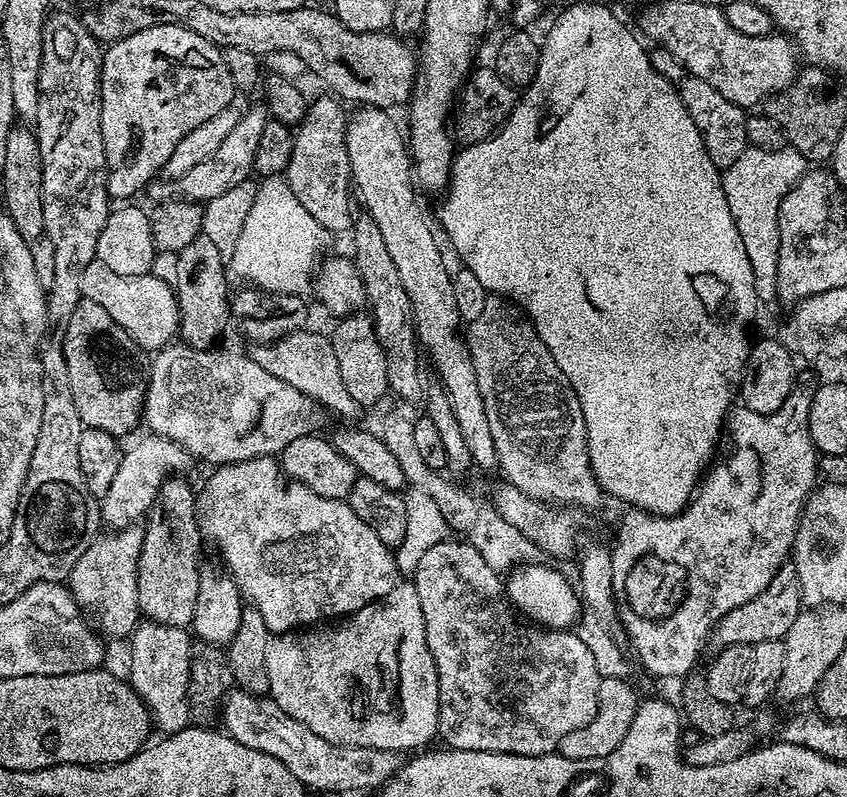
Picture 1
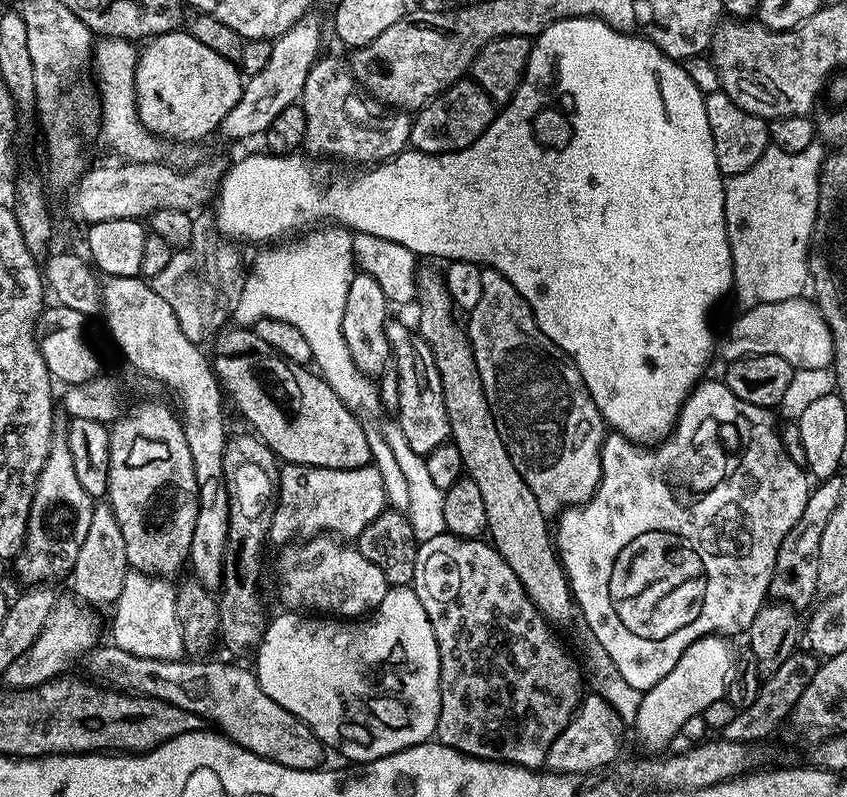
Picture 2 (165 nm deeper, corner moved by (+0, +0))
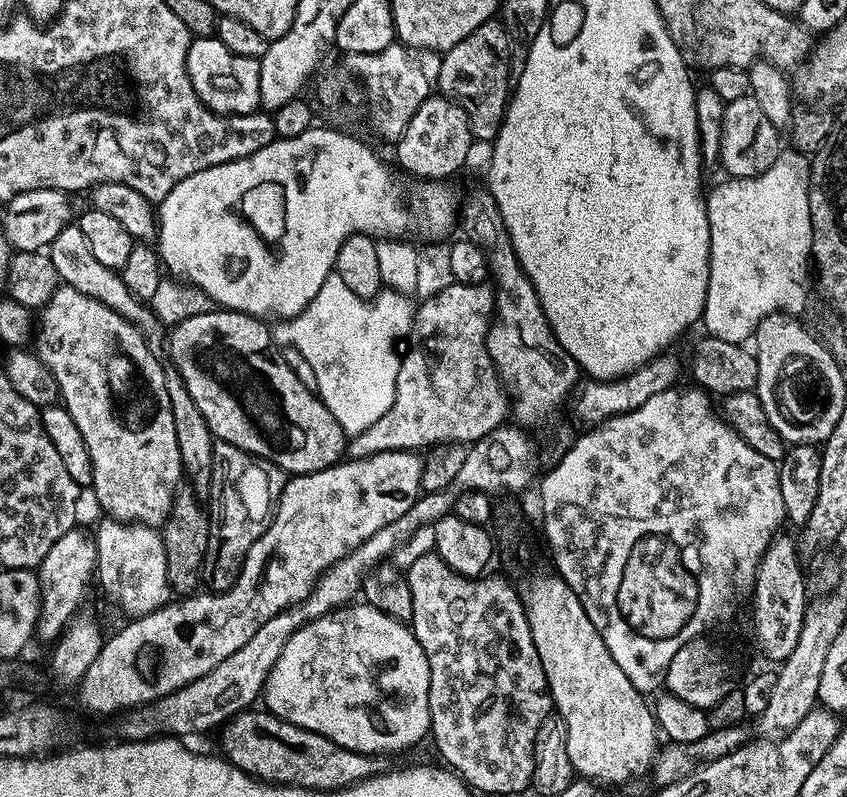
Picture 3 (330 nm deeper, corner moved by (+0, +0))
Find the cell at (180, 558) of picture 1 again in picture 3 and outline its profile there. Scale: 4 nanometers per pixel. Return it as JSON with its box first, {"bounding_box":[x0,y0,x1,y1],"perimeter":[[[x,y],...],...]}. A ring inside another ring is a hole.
{"bounding_box":[34,283,184,529],"perimeter":[[[61,283],[54,290],[51,298],[46,301],[44,307],[39,309],[38,323],[34,328],[34,353],[48,367],[50,374],[54,374],[62,406],[68,411],[70,418],[74,418],[78,430],[82,430],[82,438],[86,438],[86,450],[90,450],[90,462],[92,463],[90,488],[91,491],[96,491],[97,502],[108,511],[105,513],[113,520],[122,520],[125,524],[145,524],[148,528],[159,529],[166,522],[176,493],[181,487],[180,476],[182,480],[184,467],[178,454],[178,434],[174,434],[174,410],[170,406],[166,368],[160,365],[159,358],[152,353],[151,346],[144,340],[147,340],[145,333],[126,318],[122,318],[122,314],[110,310],[110,306],[98,302],[98,298],[90,298],[82,294],[82,290],[74,290],[69,284]]]}

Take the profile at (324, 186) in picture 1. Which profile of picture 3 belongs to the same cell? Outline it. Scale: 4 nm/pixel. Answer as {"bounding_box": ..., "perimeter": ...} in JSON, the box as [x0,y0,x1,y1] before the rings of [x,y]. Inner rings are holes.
{"bounding_box":[347,42,434,142],"perimeter":[[[394,42],[386,46],[386,50],[378,50],[374,54],[351,54],[347,57],[347,67],[362,81],[367,103],[372,104],[372,124],[389,142],[399,140],[410,126],[410,118],[418,114],[418,106],[433,95],[434,84],[428,81],[424,68],[412,56],[405,45]]]}

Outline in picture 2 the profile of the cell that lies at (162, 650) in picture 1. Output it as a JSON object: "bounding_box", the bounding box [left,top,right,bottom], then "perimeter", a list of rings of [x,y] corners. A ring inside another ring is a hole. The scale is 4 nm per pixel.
{"bounding_box":[112,570,185,660],"perimeter":[[[129,570],[124,579],[122,594],[118,594],[112,612],[112,640],[115,647],[126,650],[138,658],[158,658],[159,660],[179,660],[185,655],[182,642],[182,626],[178,626],[178,614],[174,607],[176,584],[162,576],[147,576],[144,572]]]}

